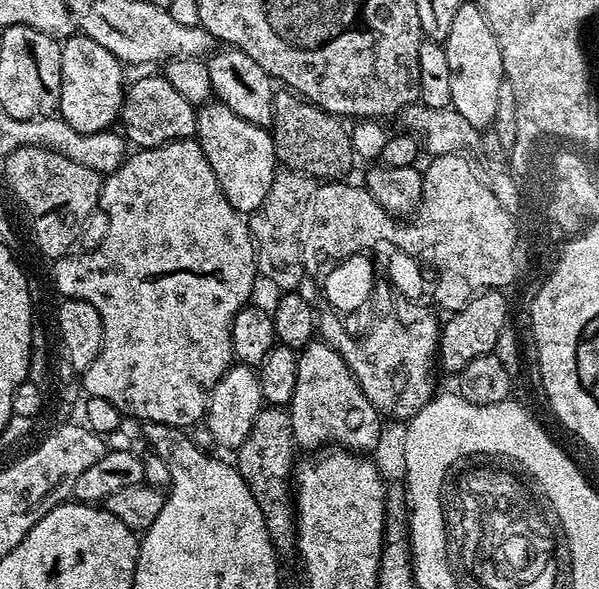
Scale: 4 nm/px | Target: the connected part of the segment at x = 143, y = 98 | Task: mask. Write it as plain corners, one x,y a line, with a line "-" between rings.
159,74
127,85
119,123
124,124
122,132
129,145
137,149
157,148
175,140
193,139
197,135
197,111
197,105
186,102
186,98
182,98
182,94
170,86
164,75

